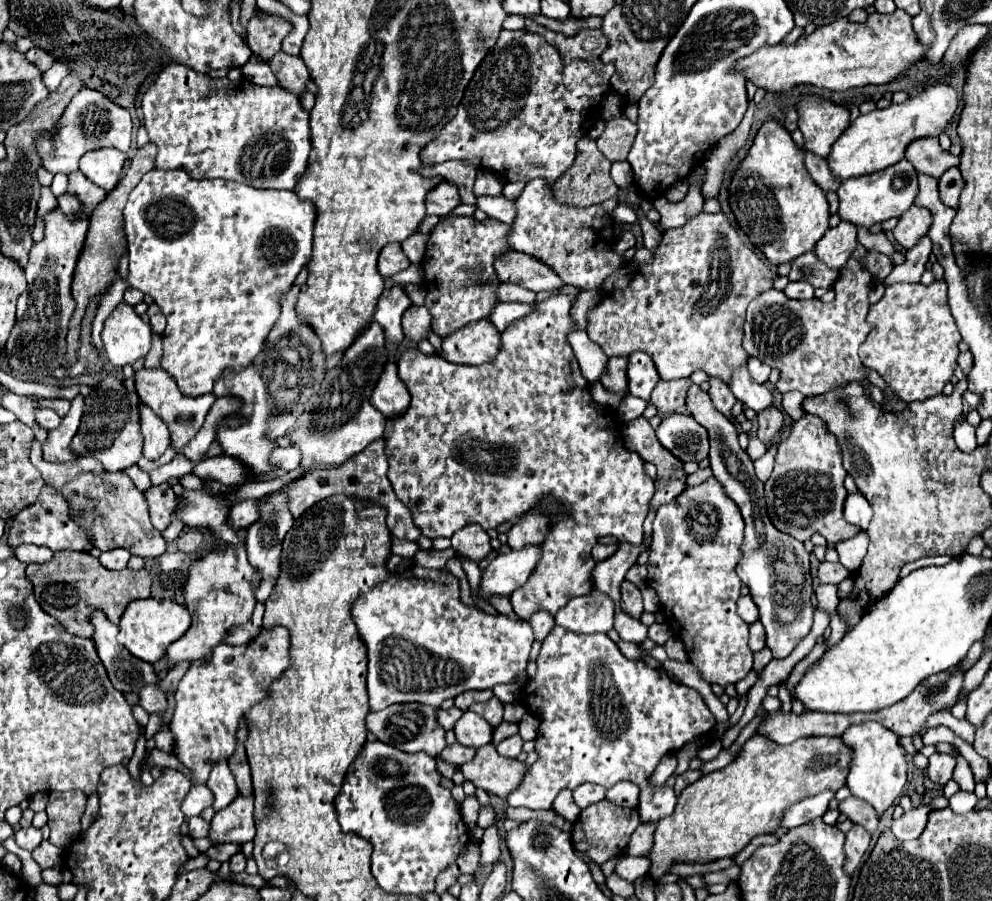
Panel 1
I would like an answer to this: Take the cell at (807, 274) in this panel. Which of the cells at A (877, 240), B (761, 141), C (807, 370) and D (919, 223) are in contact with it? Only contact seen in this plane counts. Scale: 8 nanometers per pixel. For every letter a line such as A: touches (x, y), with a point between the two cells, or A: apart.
A: apart
B: touches (801, 254)
C: touches (836, 278)
D: apart

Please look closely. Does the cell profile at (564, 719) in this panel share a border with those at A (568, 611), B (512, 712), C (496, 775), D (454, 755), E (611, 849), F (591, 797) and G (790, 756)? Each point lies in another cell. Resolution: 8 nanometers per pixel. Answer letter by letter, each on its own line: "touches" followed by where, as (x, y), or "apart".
A: touches (580, 633)
B: touches (523, 705)
C: touches (518, 785)
D: apart
E: touches (638, 815)
F: touches (592, 783)
G: touches (671, 813)

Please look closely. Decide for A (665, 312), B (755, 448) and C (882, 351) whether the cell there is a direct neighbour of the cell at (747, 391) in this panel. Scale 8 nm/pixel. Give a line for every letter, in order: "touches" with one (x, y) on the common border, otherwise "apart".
A: touches (733, 369)
B: apart
C: apart

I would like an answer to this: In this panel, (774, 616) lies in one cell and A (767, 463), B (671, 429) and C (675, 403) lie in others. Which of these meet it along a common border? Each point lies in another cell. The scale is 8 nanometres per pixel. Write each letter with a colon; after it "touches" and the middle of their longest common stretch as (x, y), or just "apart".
A: touches (755, 474)
B: touches (706, 429)
C: touches (686, 394)

